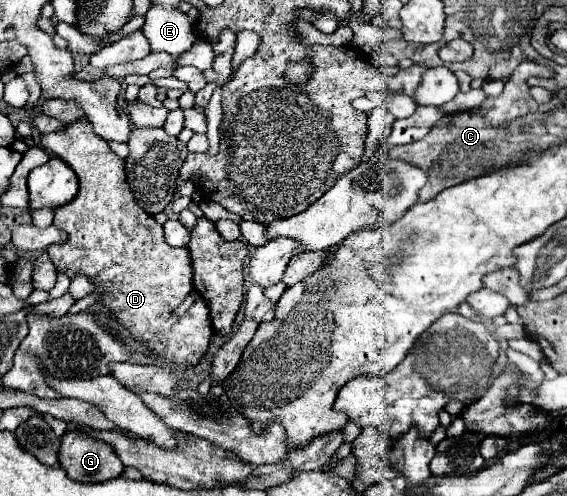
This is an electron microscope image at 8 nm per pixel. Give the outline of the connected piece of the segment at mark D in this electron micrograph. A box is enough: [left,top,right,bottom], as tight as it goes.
[40,118,212,368]

